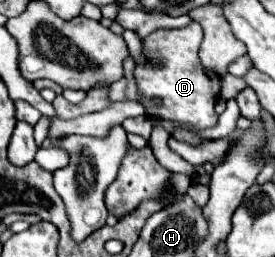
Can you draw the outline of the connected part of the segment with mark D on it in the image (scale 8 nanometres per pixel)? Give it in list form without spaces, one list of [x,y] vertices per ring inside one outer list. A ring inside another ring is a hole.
[[[197,22],[179,30],[157,30],[145,38],[145,56],[149,62],[157,62],[157,66],[135,66],[135,78],[145,98],[161,100],[161,106],[147,104],[149,116],[183,122],[197,130],[217,126],[215,105],[220,98],[220,79],[213,82],[199,62],[197,52],[202,40],[203,30]]]

